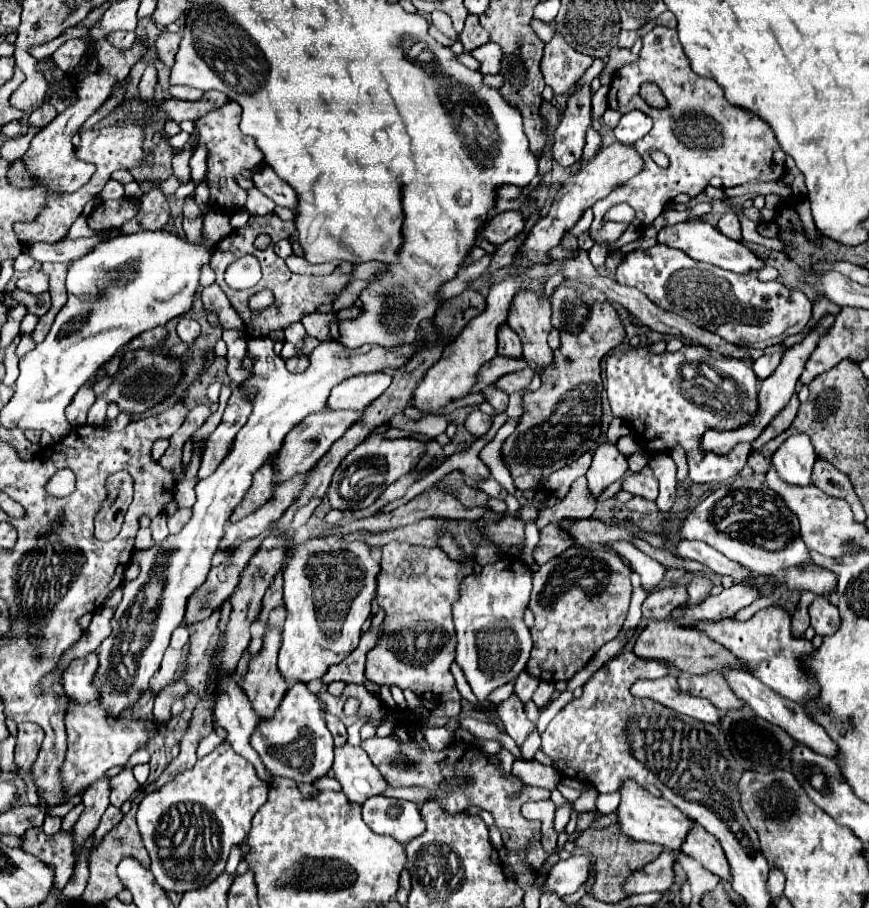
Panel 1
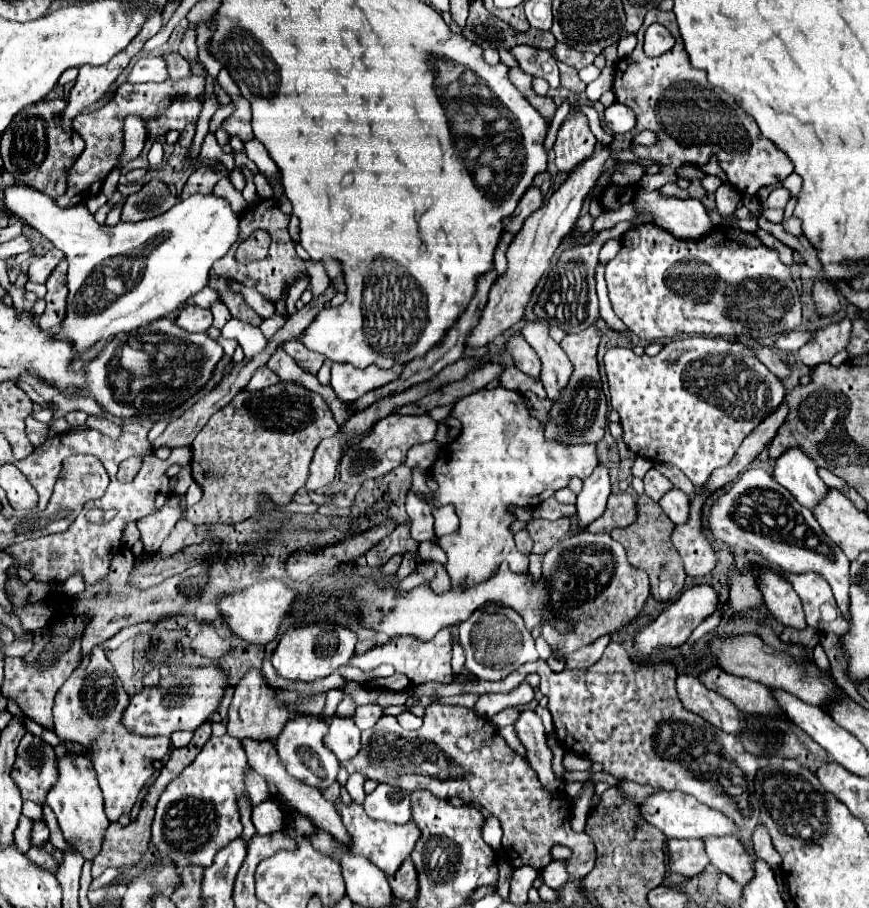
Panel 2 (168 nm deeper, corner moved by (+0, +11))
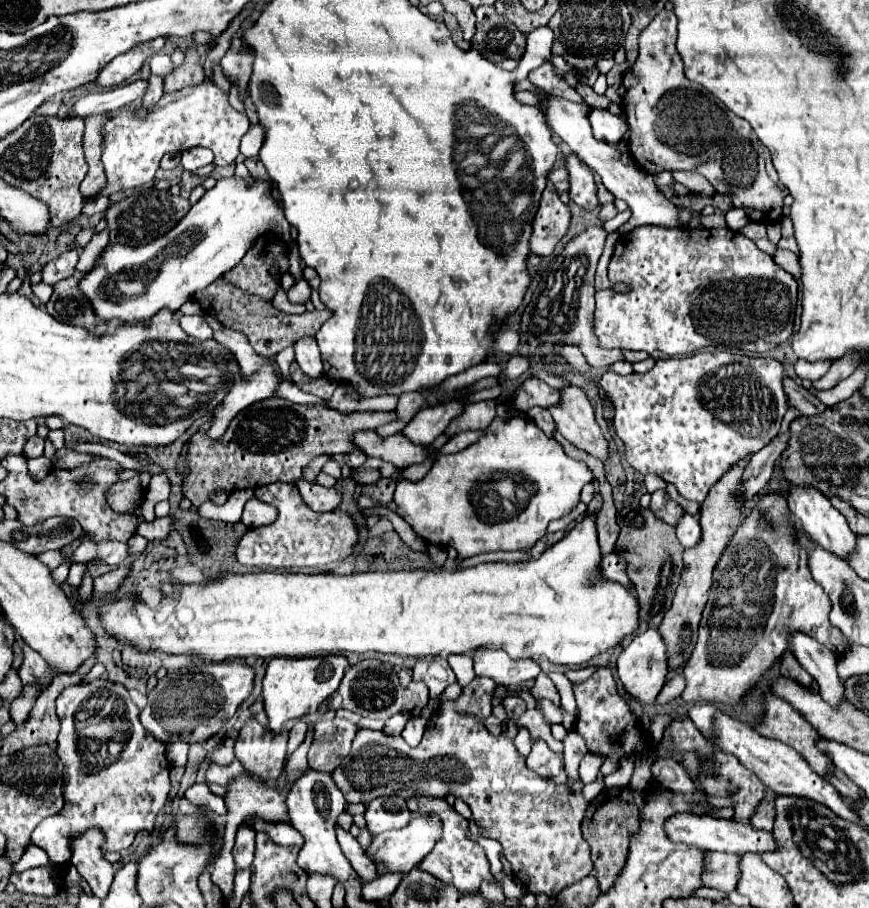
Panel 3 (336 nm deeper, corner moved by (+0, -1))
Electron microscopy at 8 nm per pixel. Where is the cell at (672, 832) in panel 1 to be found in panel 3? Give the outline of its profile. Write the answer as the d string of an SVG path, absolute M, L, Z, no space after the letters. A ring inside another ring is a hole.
M679 813L679 815L673 815L671 819L667 819L665 831L671 841L683 841L687 845L703 847L707 851L723 851L723 853L737 853L737 855L745 855L745 853L763 855L763 853L777 849L777 843L775 843L775 837L771 831L761 831L761 829L755 829L751 823L737 823L737 821L729 821L729 819L719 819L713 815Z

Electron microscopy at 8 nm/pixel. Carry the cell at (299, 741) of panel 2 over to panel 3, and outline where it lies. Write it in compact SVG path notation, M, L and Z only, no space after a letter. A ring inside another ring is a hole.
M309 769L303 777L299 777L293 783L293 789L287 797L287 807L289 807L289 819L291 825L305 837L305 845L299 851L297 857L297 865L307 871L307 873L329 873L333 875L337 881L347 881L349 877L361 881L357 877L357 873L351 869L349 859L343 855L337 837L335 837L335 825L337 825L337 817L345 811L345 797L341 795L341 791L335 787L331 773L321 773L321 771L313 771Z

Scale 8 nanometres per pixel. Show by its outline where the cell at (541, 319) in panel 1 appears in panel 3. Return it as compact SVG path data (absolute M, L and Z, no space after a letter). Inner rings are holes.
M571 385L561 389L561 403L549 411L557 423L557 431L567 441L601 459L603 463L609 459L609 443L595 421L595 413L587 395L579 387Z

